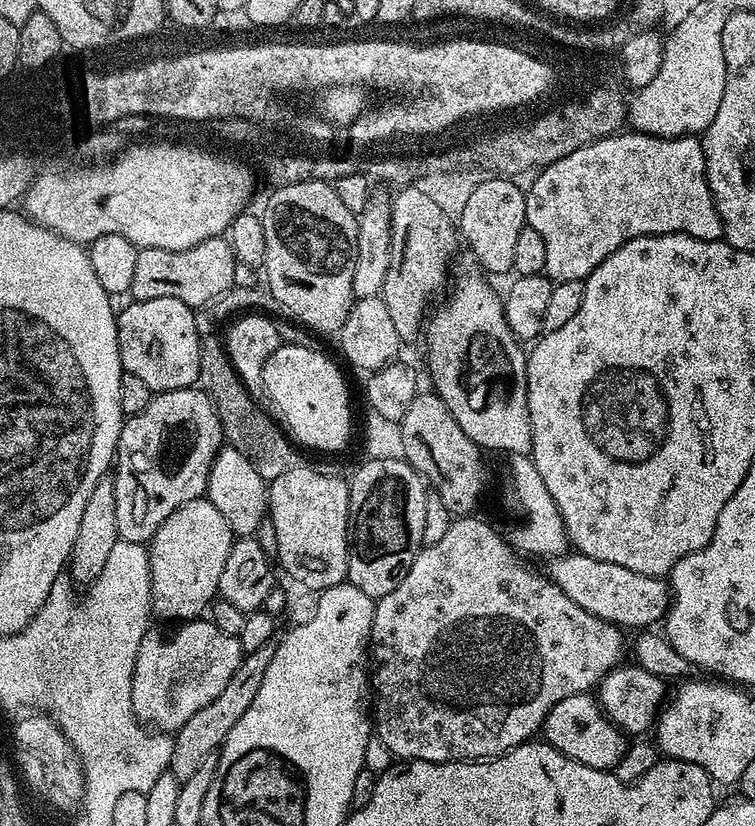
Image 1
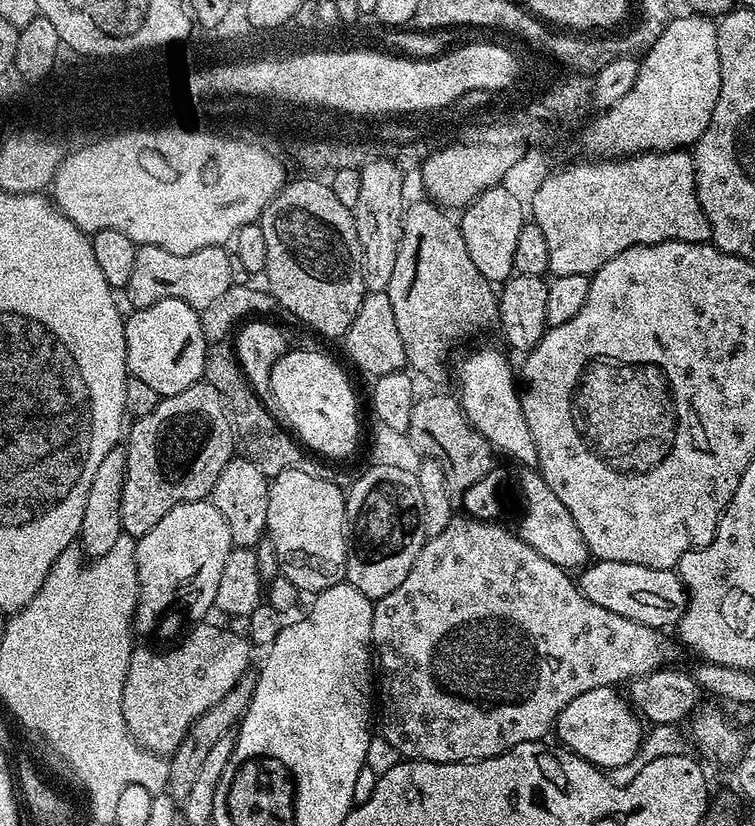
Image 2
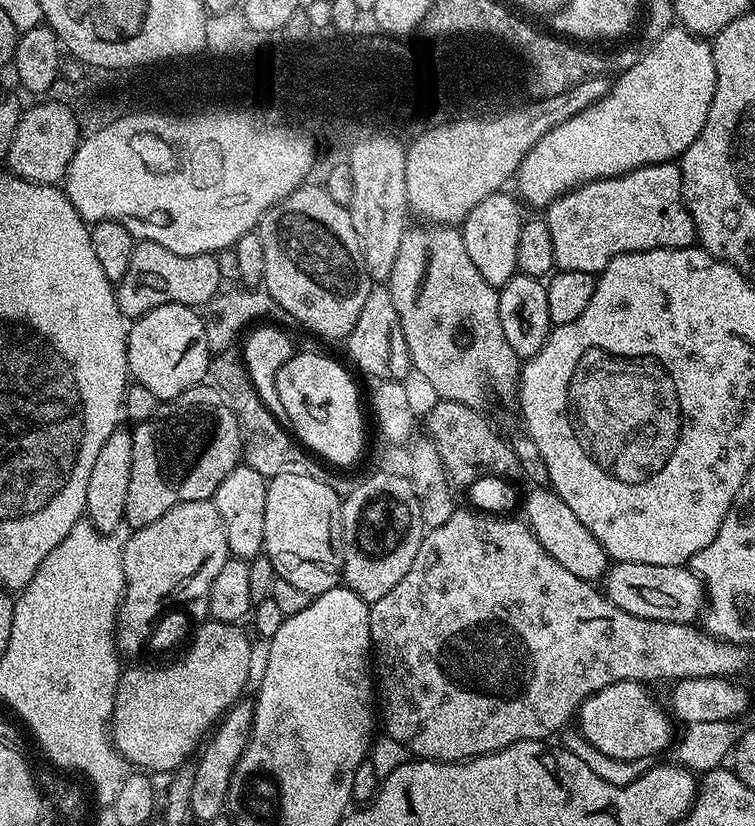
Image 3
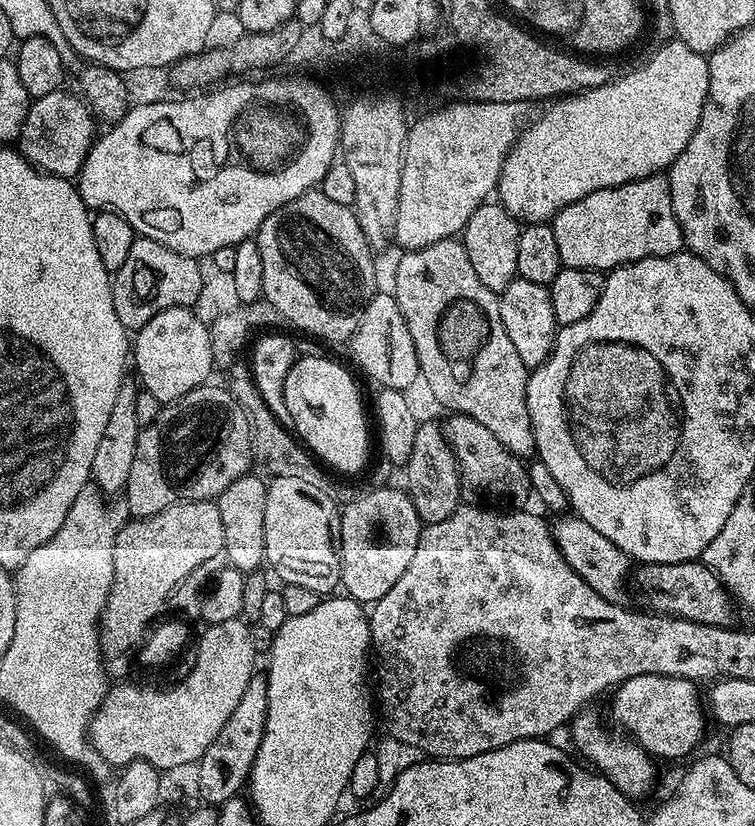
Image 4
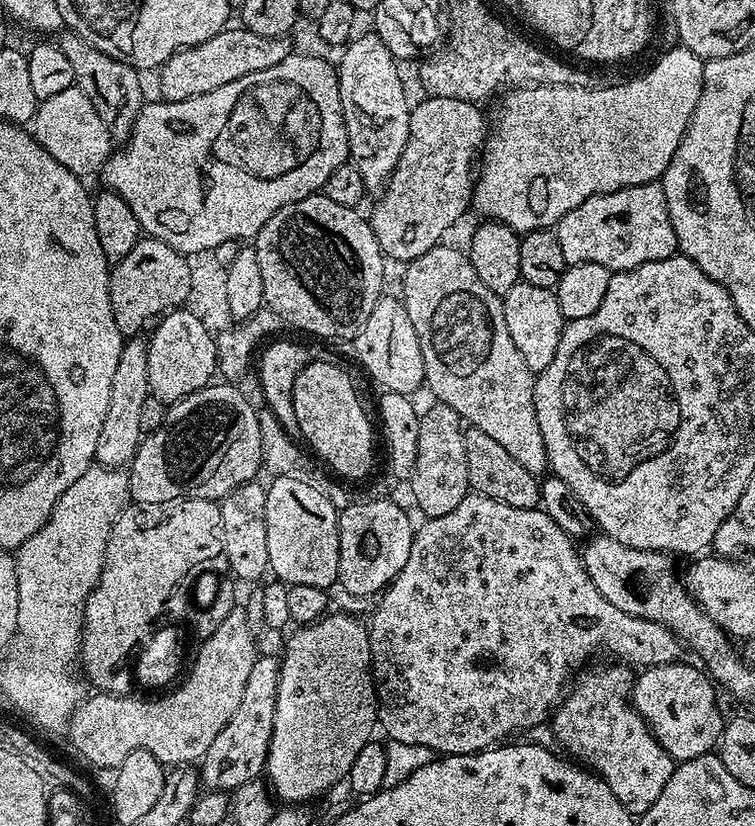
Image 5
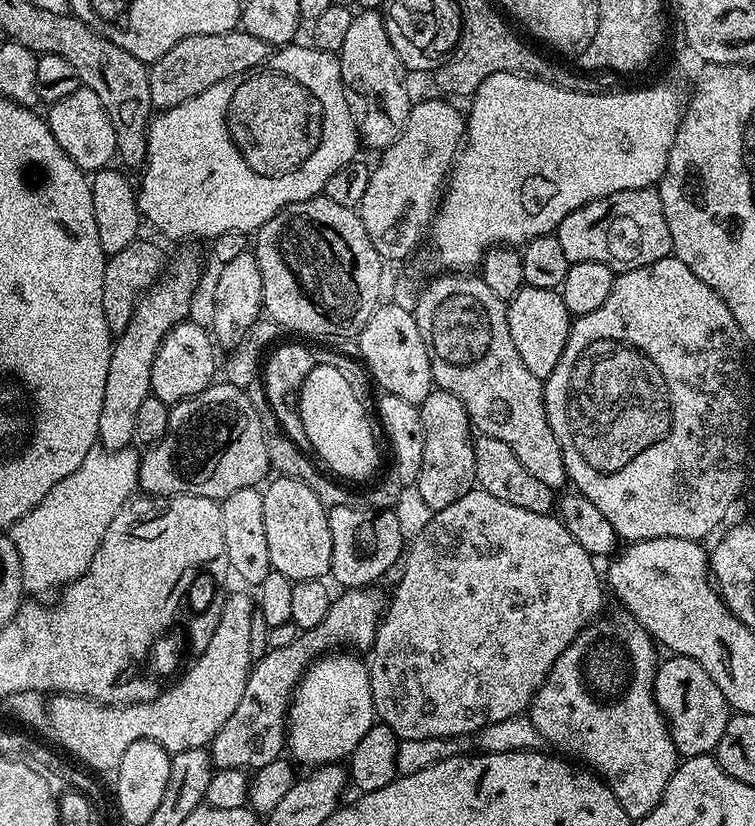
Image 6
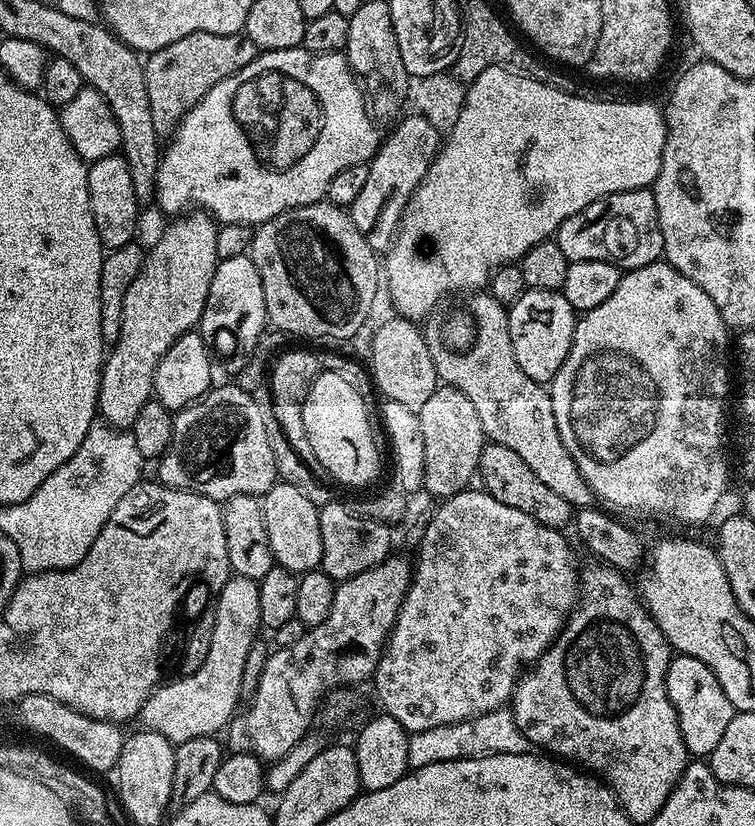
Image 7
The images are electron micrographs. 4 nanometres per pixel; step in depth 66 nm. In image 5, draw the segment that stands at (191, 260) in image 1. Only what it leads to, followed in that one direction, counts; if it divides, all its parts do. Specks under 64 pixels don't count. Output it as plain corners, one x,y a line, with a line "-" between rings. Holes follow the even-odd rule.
142,238
126,254
126,258
115,261
108,273
108,294
114,326
126,338
137,335
144,323
155,321
173,306
185,303
190,294
190,271
185,253
176,252
161,240
-
172,304
172,305
171,305

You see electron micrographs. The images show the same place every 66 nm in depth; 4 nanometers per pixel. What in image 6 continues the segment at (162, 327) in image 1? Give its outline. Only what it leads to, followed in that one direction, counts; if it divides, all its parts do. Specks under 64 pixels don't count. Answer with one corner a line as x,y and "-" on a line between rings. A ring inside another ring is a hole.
191,322
174,325
162,338
158,354
152,363
152,391
163,404
179,404
199,392
205,392
217,379
216,356
212,353
213,337
209,329
-
217,372
217,376
216,376

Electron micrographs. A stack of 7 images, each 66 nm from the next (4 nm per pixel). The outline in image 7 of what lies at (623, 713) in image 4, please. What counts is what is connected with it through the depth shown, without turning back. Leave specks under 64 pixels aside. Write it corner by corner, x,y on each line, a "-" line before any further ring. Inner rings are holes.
673,655
666,670
666,694
678,714
678,726
688,747
689,757
711,757
714,746
718,746
722,733
726,731
726,726
730,726
730,718
734,718
737,713
730,698
726,698
726,690
718,686
714,670
710,670
706,662
698,662
698,658

